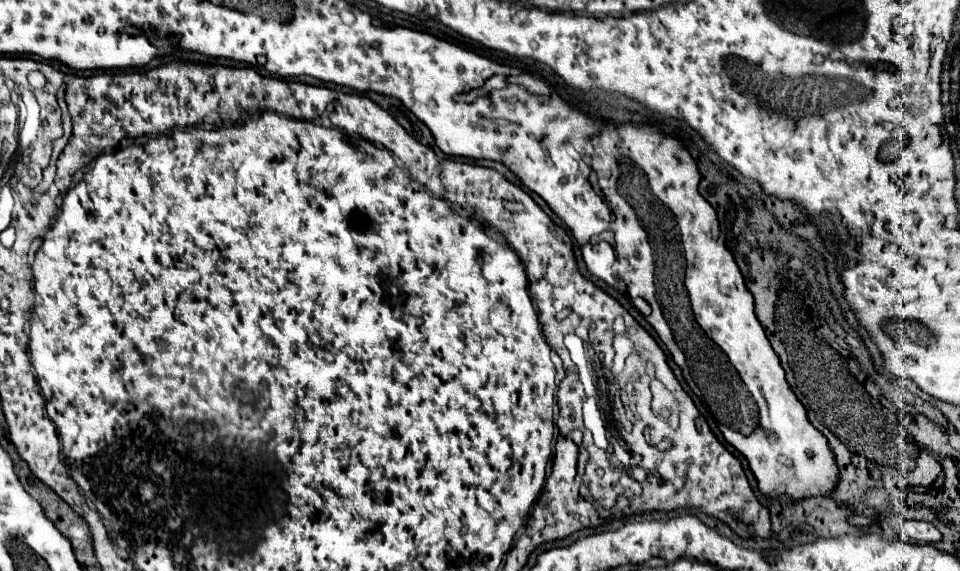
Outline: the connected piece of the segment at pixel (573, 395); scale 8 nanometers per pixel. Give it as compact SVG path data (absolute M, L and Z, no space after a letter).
M577 372L565 374L565 378L559 384L559 394L557 394L557 404L561 412L567 410L581 410L581 398L583 396L583 384L577 378Z

